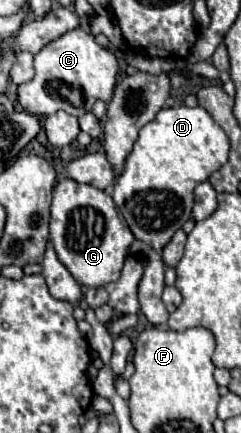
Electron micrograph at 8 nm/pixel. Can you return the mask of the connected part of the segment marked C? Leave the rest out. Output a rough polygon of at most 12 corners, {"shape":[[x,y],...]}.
{"shape":[[77,27],[35,55],[27,113],[81,117],[113,97],[119,65]]}

